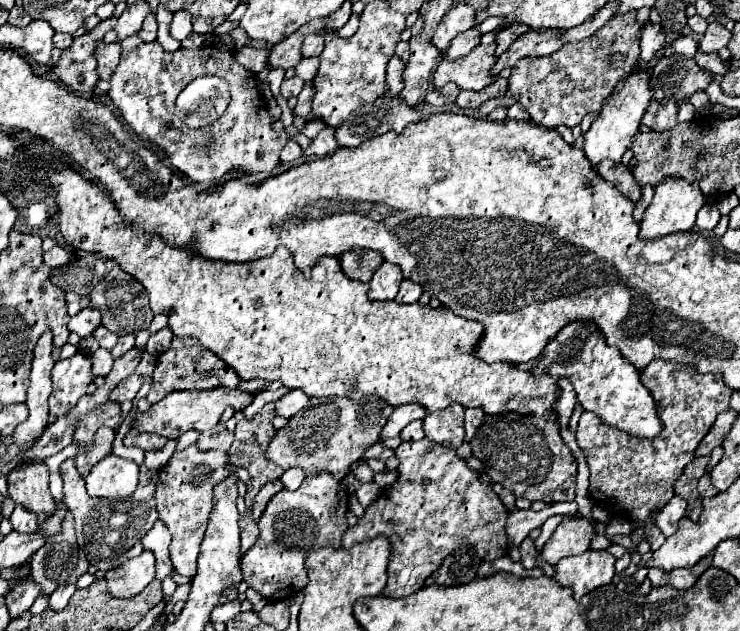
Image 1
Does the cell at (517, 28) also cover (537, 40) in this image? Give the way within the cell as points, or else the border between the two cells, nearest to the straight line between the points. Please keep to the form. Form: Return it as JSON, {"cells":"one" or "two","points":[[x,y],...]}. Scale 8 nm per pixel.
{"cells":"two","points":[[497,58],[529,28]]}

